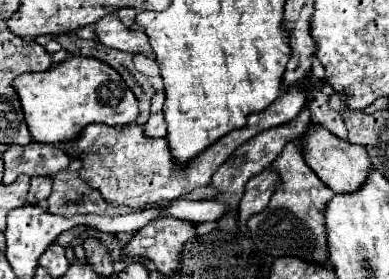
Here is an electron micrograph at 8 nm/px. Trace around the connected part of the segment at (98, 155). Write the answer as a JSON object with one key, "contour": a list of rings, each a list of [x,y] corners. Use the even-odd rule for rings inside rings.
{"contour":[[[303,85],[283,89],[281,97],[269,105],[263,113],[255,113],[247,117],[247,125],[243,129],[235,129],[221,137],[217,143],[207,147],[201,155],[197,155],[185,169],[173,169],[173,157],[169,155],[169,145],[165,139],[149,139],[143,135],[139,125],[127,127],[109,127],[109,125],[87,125],[75,139],[65,141],[61,149],[71,159],[81,159],[79,177],[89,183],[89,187],[97,189],[101,197],[111,205],[127,205],[133,209],[143,207],[145,203],[177,199],[183,193],[191,193],[201,185],[209,185],[215,171],[231,157],[231,153],[255,137],[261,131],[283,125],[299,115],[305,105],[305,89]]]}

